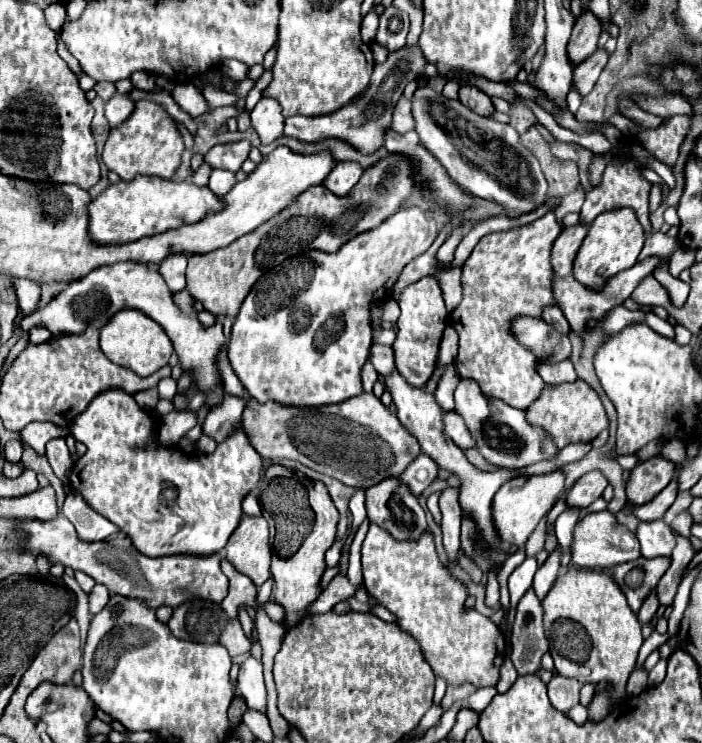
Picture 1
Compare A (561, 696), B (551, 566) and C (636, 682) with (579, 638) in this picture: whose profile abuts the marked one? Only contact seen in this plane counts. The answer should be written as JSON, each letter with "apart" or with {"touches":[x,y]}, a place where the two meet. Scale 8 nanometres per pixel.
{"A":{"touches":[569,677]},"B":{"touches":[551,585]},"C":{"touches":[627,681]}}

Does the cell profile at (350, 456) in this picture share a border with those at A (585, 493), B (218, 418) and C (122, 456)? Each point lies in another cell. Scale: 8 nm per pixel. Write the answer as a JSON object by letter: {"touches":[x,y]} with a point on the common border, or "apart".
{"A":"apart","B":{"touches":[242,413]},"C":{"touches":[253,447]}}

